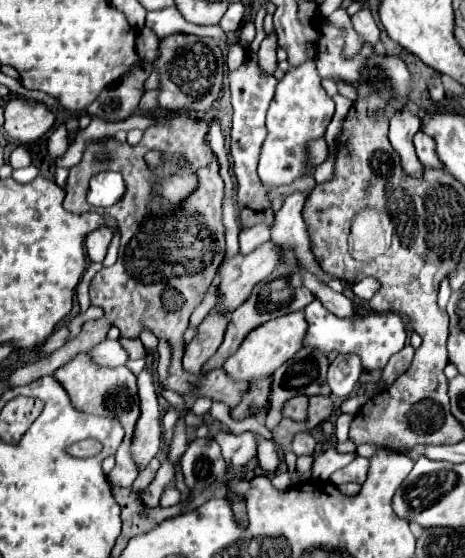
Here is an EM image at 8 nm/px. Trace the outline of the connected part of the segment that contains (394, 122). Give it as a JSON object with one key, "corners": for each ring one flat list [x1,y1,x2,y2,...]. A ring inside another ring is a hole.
{"corners":[[406,110,400,114,394,114,390,120,390,134,388,140,394,146,396,154,400,156,400,164,404,166,404,172,412,178,422,178,424,176,424,166,420,164,412,136,420,130,420,118,416,110]]}

